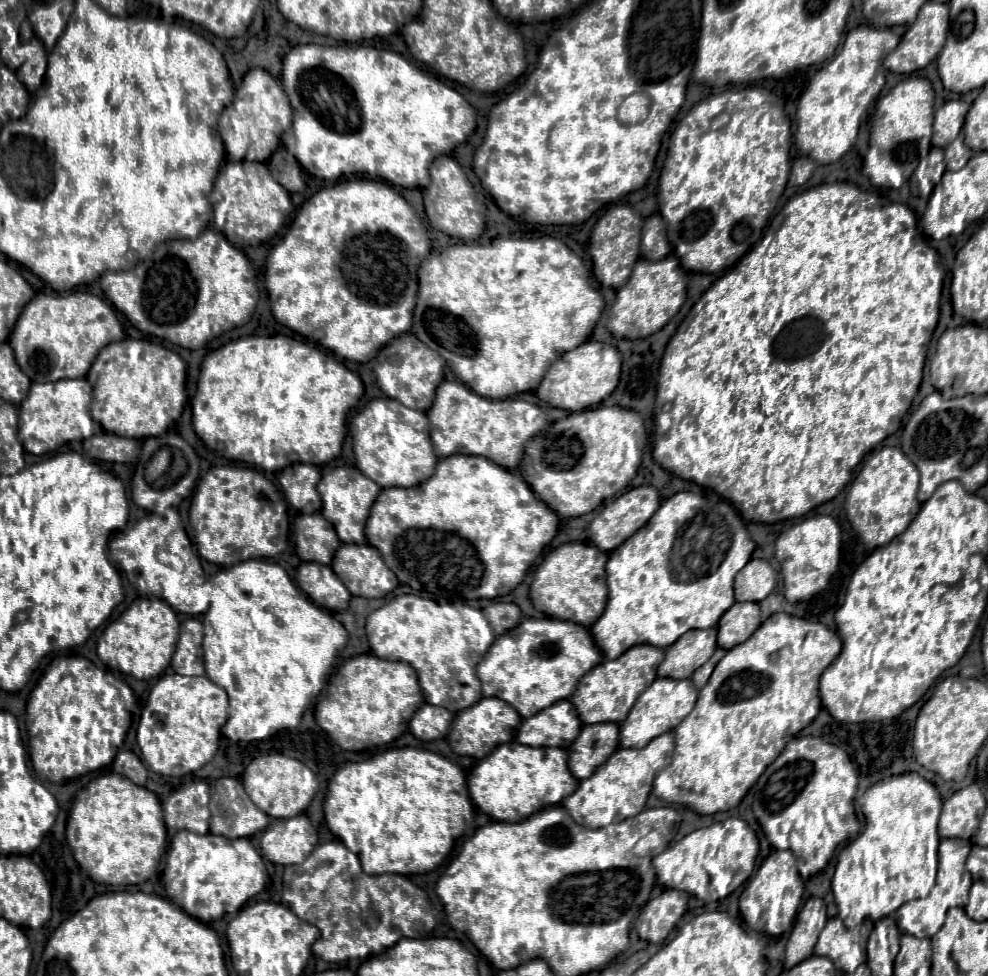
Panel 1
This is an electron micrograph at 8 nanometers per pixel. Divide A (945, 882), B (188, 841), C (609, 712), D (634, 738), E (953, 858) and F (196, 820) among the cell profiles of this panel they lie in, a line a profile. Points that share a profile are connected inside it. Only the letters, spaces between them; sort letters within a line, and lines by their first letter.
A E
B
C
D
F

